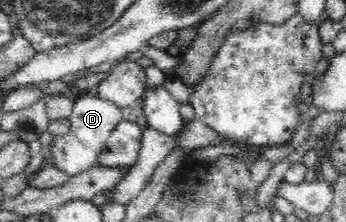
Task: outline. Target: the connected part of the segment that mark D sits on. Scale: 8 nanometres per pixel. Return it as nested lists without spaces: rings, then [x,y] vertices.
[[[89,94],[74,100],[72,114],[70,115],[69,133],[55,137],[52,141],[50,151],[53,165],[65,172],[69,177],[79,175],[90,167],[97,165],[98,155],[105,145],[110,133],[118,123],[123,120],[122,109],[112,101]]]

